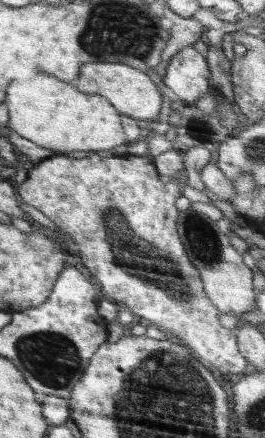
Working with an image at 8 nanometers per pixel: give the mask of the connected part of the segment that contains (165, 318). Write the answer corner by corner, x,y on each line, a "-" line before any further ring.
152,134
148,137
148,154
144,156
114,156
111,158
101,158
98,154
91,154
87,157
72,158
68,157
66,154
57,154
46,160
42,160
35,164
33,170
30,170
27,174
27,178
16,187
19,201
32,205
36,207
38,211
42,211
52,223
55,223
64,234
67,234
73,239
73,241
78,245
78,250
80,259
82,259
84,267
90,271
93,277
98,279
98,284
101,291
104,291
108,297
112,297
112,301
119,304
122,308
130,309
138,321
149,323
156,323
160,327
164,327
165,331
168,331
178,339
182,340
191,351
196,355
200,355
202,361
206,363
212,363
214,367
218,367
222,373
234,373
234,375
242,375
242,371
248,367
248,361
242,357
237,345
237,335
236,329
224,329
220,327
218,323
218,308
213,304
211,298
204,290
204,284
199,270
192,264
188,258
188,254
185,252
184,243
180,243
180,238
178,237
178,231
174,227
176,223
176,217
179,216
179,211
174,207
174,201
180,197
180,187
176,183
176,178
172,178
168,183
164,183
160,179
161,174
157,172
157,168
153,159
164,153
166,150
175,149
174,145
166,139
166,136
159,136
157,134

